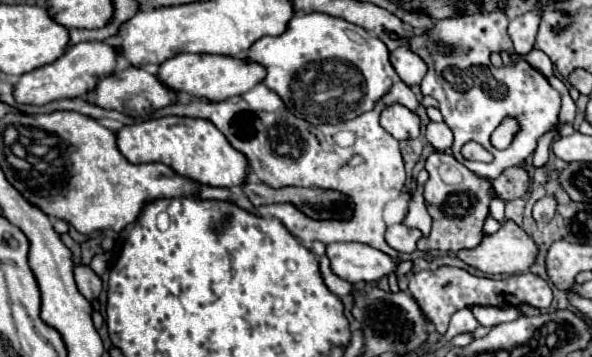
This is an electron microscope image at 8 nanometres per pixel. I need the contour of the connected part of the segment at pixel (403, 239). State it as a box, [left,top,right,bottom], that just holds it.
[385,223,421,255]

